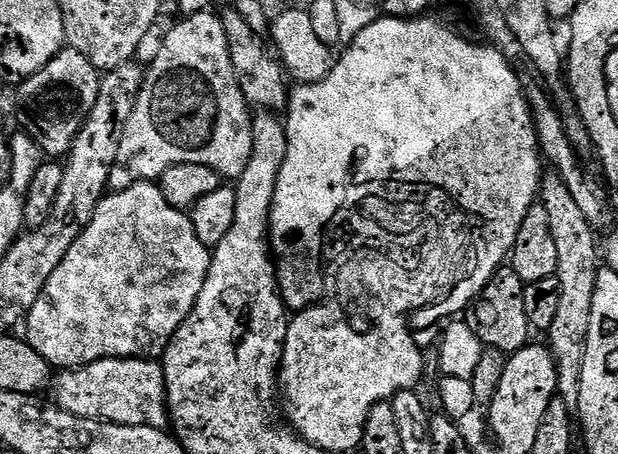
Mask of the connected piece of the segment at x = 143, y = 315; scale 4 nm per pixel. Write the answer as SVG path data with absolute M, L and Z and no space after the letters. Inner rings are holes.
M152 182L135 184L121 192L109 191L98 202L90 226L82 230L78 242L66 250L58 270L38 294L38 302L28 311L26 339L56 370L86 367L99 360L156 358L174 338L178 326L186 322L208 277L212 253L194 234L188 212L179 212L162 198L162 190Z

